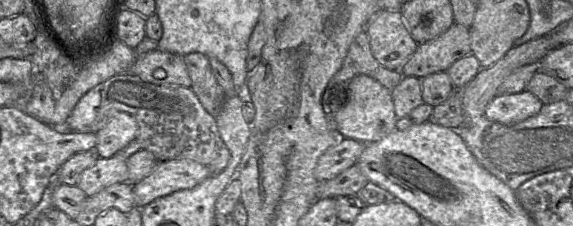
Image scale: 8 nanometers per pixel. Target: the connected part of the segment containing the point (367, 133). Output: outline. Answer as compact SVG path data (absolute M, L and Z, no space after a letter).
M360 74L348 81L346 89L337 87L337 84L332 86L330 101L334 104L339 103L339 100L342 105L335 113L335 122L337 130L346 138L370 143L384 138L397 129L398 118L391 92L374 78Z

